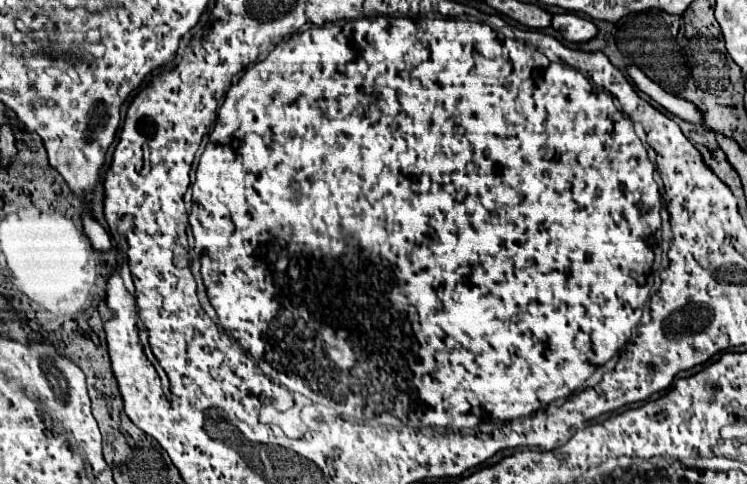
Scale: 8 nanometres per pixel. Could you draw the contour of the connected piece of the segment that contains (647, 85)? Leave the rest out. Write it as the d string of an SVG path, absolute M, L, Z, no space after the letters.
M629 66L627 68L627 74L631 76L631 80L635 82L635 86L645 92L647 96L651 96L659 106L663 106L669 114L673 116L679 116L683 118L685 122L691 122L691 124L697 124L697 126L703 126L703 112L689 100L681 98L681 96L675 96L671 92L665 92L657 82L649 80L637 66Z

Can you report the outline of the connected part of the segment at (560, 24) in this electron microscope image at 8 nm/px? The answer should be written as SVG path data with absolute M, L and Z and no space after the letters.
M571 12L553 14L551 26L557 32L561 32L561 36L569 42L587 42L589 38L593 38L597 34L597 28L591 20L581 18L577 14L571 14Z

